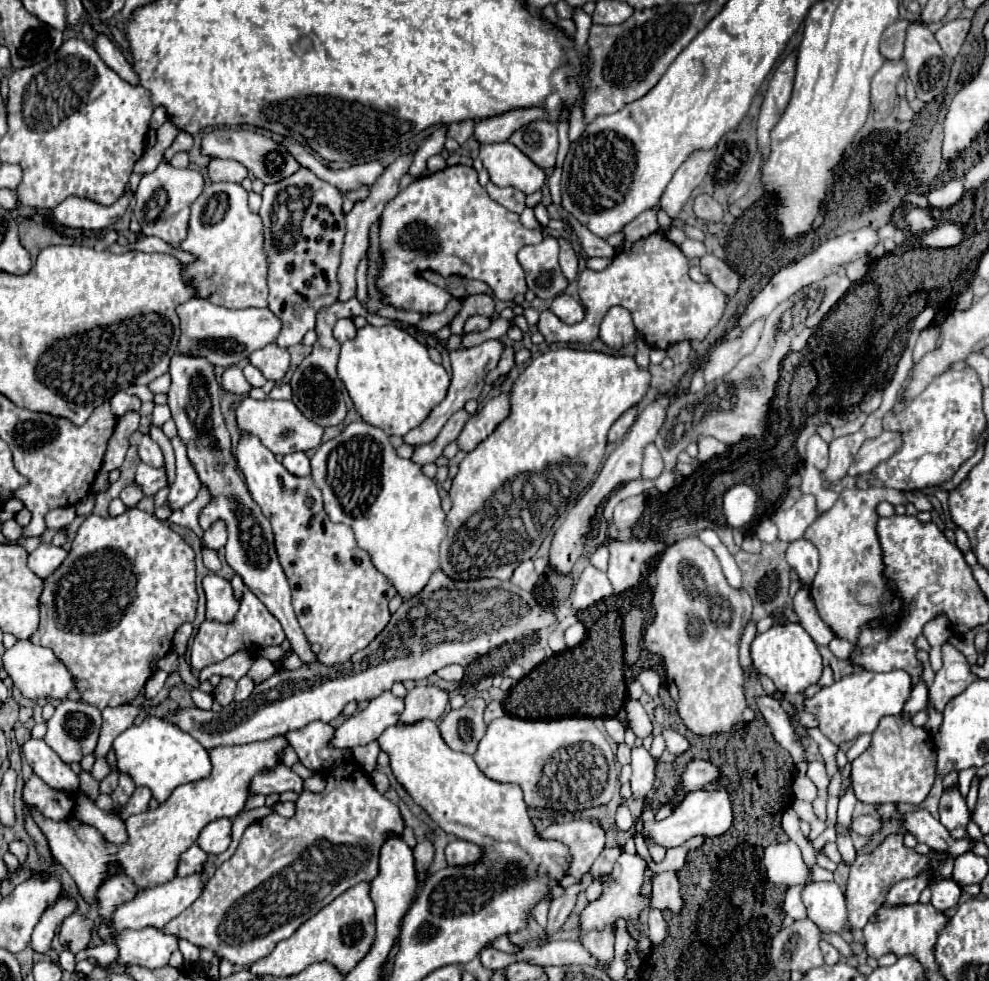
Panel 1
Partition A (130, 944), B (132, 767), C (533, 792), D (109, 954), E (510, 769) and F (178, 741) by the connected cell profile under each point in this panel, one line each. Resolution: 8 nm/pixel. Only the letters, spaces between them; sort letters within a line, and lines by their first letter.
A
B F
C E
D

